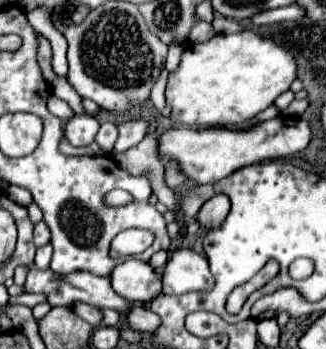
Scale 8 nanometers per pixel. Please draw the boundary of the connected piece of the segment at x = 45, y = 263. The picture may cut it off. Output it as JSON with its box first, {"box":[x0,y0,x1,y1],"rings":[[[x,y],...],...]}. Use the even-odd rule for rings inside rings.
{"box":[35,245,51,269],"rings":[[[43,245],[37,249],[37,255],[35,255],[35,265],[39,269],[47,269],[49,267],[49,261],[51,261],[51,245]]]}

